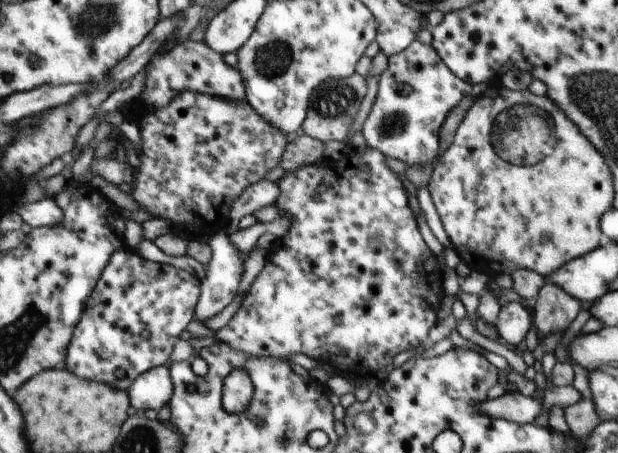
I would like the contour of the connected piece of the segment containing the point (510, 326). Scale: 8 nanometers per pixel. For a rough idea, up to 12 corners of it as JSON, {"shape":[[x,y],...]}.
{"shape":[[516,301],[501,307],[495,322],[503,343],[518,351],[532,313]]}

